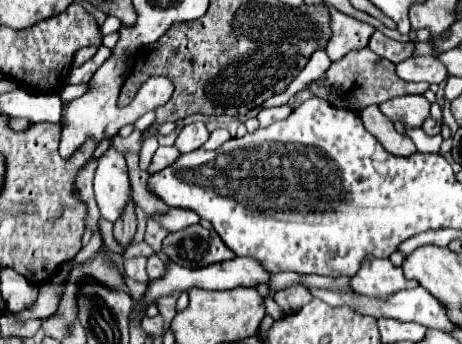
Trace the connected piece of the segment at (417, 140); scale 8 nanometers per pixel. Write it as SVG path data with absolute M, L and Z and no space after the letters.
M410 128L410 130L406 130L406 136L416 144L418 152L428 152L428 154L440 152L440 144L442 144L442 136L440 134L430 138L420 128Z

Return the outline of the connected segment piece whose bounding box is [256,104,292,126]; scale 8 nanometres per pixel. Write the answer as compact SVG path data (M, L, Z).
M284 104L284 106L278 106L278 108L262 108L256 118L258 118L260 126L270 126L272 122L286 118L290 112L292 112L292 108L288 104Z

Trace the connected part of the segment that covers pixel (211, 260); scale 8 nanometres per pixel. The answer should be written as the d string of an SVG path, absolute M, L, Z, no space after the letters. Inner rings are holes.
M200 224L180 232L170 232L162 242L162 252L172 262L186 268L202 268L234 258L234 252L220 240L220 236Z

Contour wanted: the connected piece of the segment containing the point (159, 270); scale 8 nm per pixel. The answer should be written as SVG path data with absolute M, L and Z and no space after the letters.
M154 254L154 256L148 258L148 266L146 266L146 270L148 270L150 280L156 280L156 278L164 276L164 262Z

